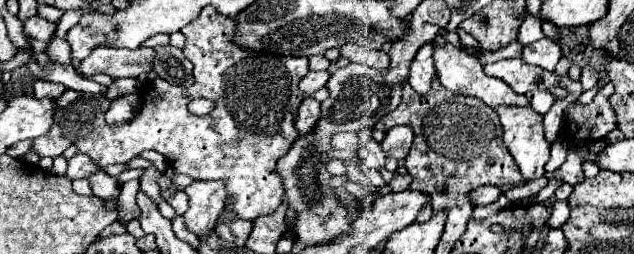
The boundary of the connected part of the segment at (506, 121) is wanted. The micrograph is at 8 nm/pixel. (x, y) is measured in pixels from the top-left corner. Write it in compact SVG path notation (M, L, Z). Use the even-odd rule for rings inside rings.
M500 107L498 115L500 115L500 123L504 127L504 143L510 149L524 179L532 181L536 177L542 177L544 165L550 157L550 143L546 143L546 137L544 137L542 115L538 115L532 107Z

